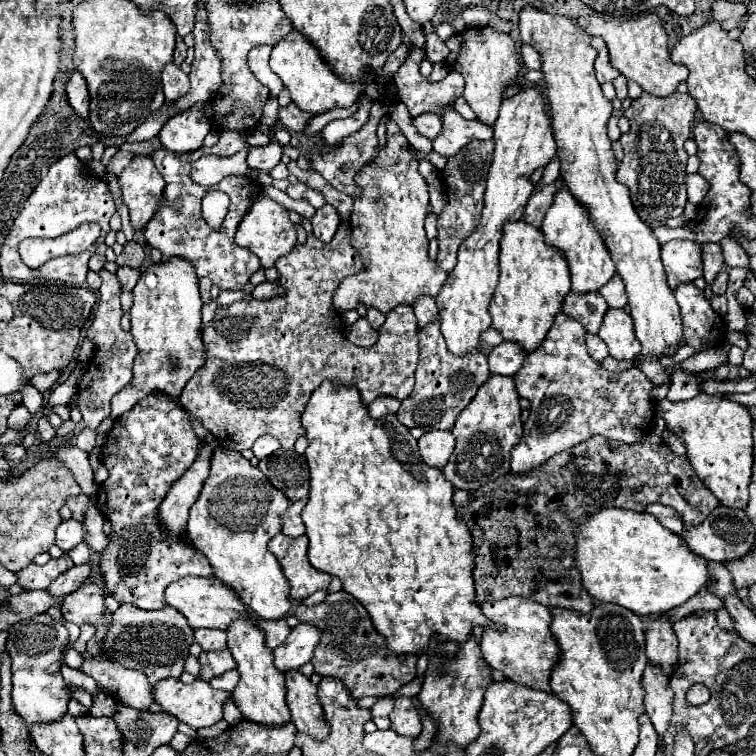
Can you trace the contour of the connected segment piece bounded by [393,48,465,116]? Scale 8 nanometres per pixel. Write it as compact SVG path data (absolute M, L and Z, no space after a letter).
M413 48L411 54L407 56L407 60L401 64L399 72L393 76L394 85L397 86L397 92L395 92L395 100L403 102L407 108L409 108L409 114L411 116L419 116L423 112L443 112L449 104L455 102L457 96L463 94L463 86L465 86L465 80L459 72L451 70L443 80L439 82L429 82L421 72L419 72L419 64L421 60L425 58L423 50L421 48Z

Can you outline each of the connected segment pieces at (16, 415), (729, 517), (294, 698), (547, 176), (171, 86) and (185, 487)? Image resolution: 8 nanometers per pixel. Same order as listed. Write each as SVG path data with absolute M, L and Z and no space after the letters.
M17 406L11 414L9 414L9 420L7 420L7 426L13 428L13 430L23 430L27 426L27 422L31 420L31 414L27 412L27 408L23 406Z
M717 506L711 516L707 516L703 520L703 524L683 530L681 540L687 544L687 548L705 558L705 560L713 560L713 562L727 562L727 560L737 560L741 556L745 556L751 550L751 544L755 540L755 528L749 522L747 514L743 510L731 510L725 506Z
M287 672L287 704L291 710L293 724L299 732L313 740L325 740L329 736L329 724L323 716L323 706L317 698L317 686L301 672Z
M553 158L553 160L545 166L545 170L543 170L543 180L539 182L539 186L543 186L543 184L553 184L557 178L559 178L559 160Z
M167 64L161 74L163 80L163 92L169 102L185 96L189 92L189 76L175 64Z
M203 442L199 446L199 454L189 470L173 484L169 494L165 496L161 508L159 508L159 520L167 534L179 536L179 532L185 530L189 508L195 504L207 476L209 476L209 462L215 452L215 444Z

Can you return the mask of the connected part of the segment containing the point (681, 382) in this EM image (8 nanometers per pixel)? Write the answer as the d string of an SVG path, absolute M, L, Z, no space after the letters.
M679 370L671 374L671 390L667 394L667 398L671 402L679 402L679 400L691 400L699 394L699 378L695 378L691 372Z

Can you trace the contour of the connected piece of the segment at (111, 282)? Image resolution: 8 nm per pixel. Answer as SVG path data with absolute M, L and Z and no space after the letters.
M101 270L99 276L103 280L103 284L99 288L99 304L95 308L91 328L87 330L87 338L95 344L95 356L91 358L83 380L79 382L79 392L77 392L83 422L91 430L97 430L99 420L109 416L111 398L123 386L127 386L129 380L133 378L133 360L137 356L137 346L133 342L133 336L121 328L121 316L123 316L123 310L121 310L121 304L119 304L121 284L119 284L117 276L107 272L107 270Z

